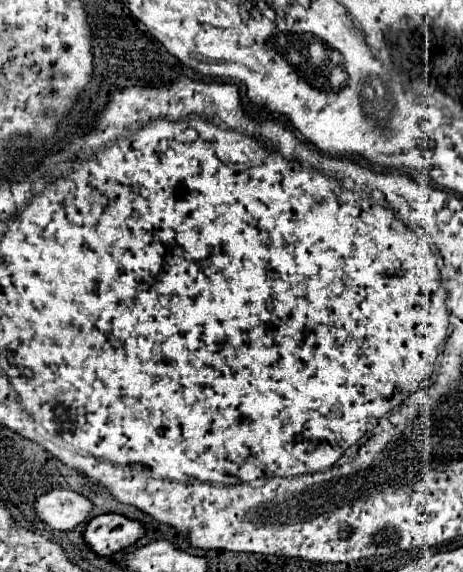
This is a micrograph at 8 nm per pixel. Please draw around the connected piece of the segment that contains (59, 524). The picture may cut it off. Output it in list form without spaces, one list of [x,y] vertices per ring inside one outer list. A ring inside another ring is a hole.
[[[56,488],[36,500],[38,518],[54,530],[72,530],[84,524],[92,512],[92,500],[80,492]]]

